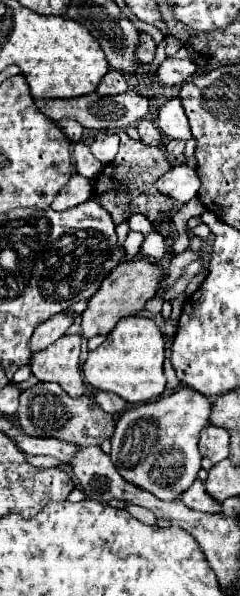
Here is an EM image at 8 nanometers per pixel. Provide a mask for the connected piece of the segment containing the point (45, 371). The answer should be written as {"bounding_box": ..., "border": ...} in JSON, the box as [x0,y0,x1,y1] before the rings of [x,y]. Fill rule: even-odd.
{"bounding_box":[30,335,86,397],"border":[[[62,335],[54,345],[36,353],[30,363],[38,381],[58,383],[70,397],[84,395],[86,385],[80,373],[80,341],[80,335]]]}

